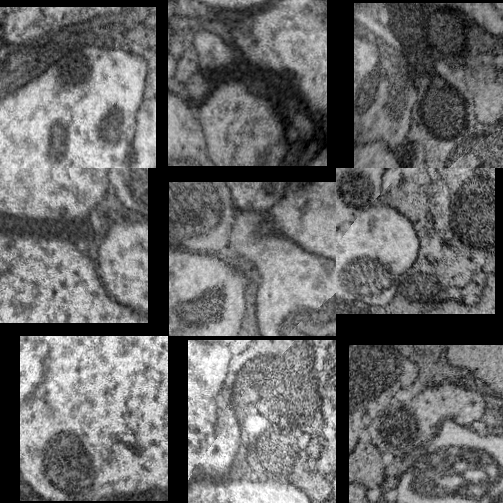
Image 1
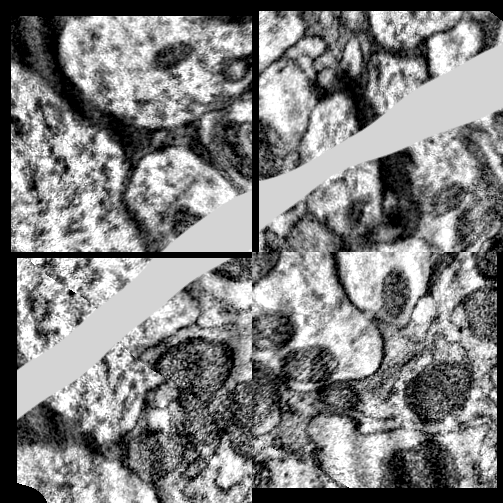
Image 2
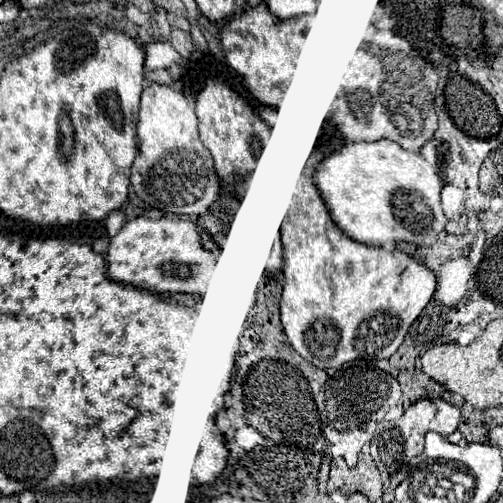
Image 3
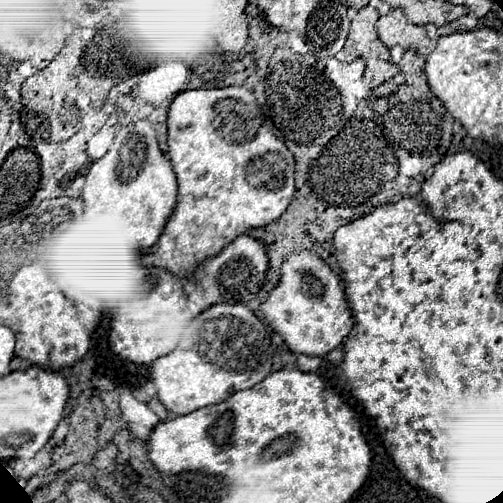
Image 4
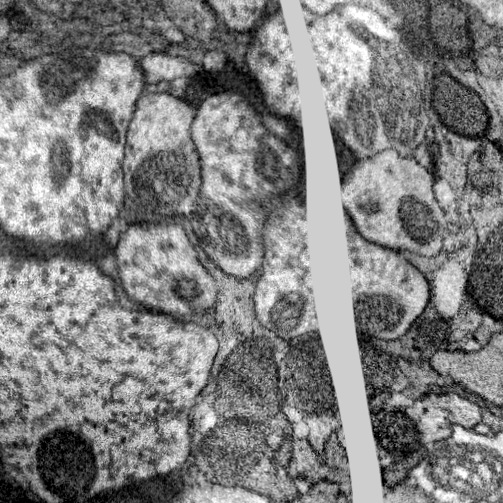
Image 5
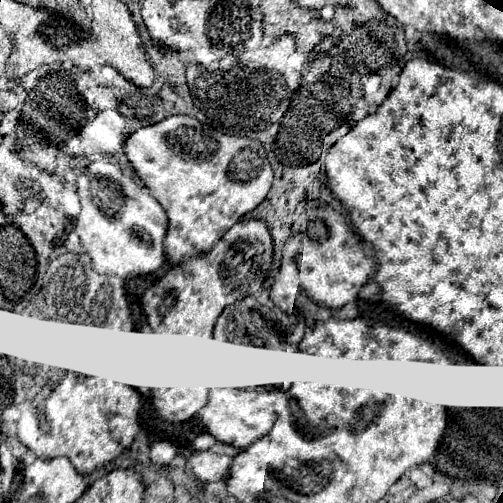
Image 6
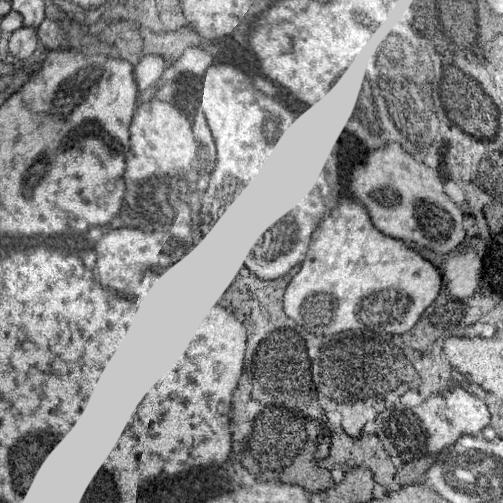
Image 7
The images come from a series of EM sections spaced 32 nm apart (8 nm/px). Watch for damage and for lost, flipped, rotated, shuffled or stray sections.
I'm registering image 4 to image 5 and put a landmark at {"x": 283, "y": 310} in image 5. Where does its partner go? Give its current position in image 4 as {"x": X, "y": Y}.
{"x": 269, "y": 176}

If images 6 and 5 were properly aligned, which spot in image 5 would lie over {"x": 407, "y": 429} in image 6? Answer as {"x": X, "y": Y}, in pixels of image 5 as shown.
{"x": 17, "y": 182}

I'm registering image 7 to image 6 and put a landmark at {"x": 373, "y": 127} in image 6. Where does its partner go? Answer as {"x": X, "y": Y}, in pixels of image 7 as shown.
{"x": 224, "y": 379}

